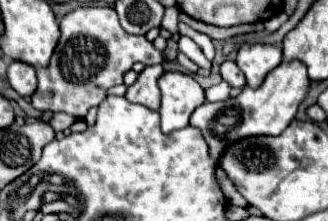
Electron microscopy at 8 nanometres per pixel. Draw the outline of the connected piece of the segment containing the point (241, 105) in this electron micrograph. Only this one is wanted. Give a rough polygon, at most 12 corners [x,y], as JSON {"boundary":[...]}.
{"boundary":[[281,62],[259,88],[201,104],[201,130],[213,160],[229,144],[279,136],[307,96],[301,62]]}

